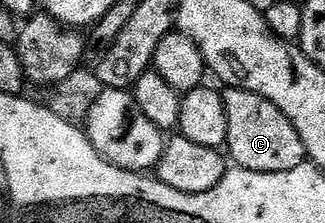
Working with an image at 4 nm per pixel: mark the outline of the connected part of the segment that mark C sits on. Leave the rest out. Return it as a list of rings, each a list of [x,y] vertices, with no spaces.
[[[244,96],[241,99],[240,122],[238,118],[230,142],[230,154],[235,165],[237,162],[241,171],[259,174],[290,174],[299,171],[303,167],[300,165],[308,158],[308,150],[292,121],[264,98]]]

